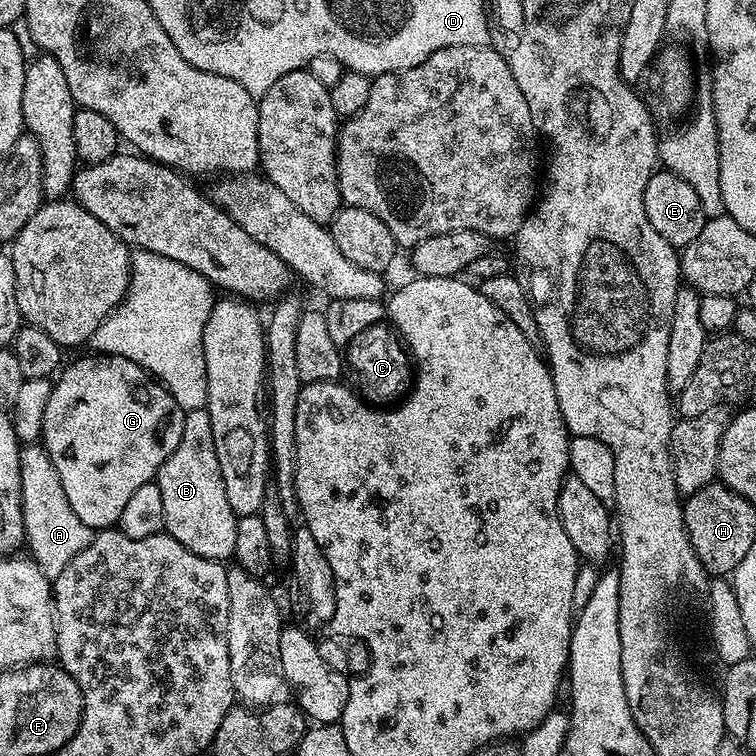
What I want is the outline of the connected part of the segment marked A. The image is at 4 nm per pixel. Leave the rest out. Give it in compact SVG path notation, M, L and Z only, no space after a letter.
M25 443L20 450L22 462L22 518L24 519L24 538L30 558L46 574L46 578L54 581L86 546L90 546L94 529L86 526L78 514L74 514L70 506L70 498L66 498L66 490L62 490L62 478L58 478L58 470L54 470L54 462L50 462L50 454L43 443Z

